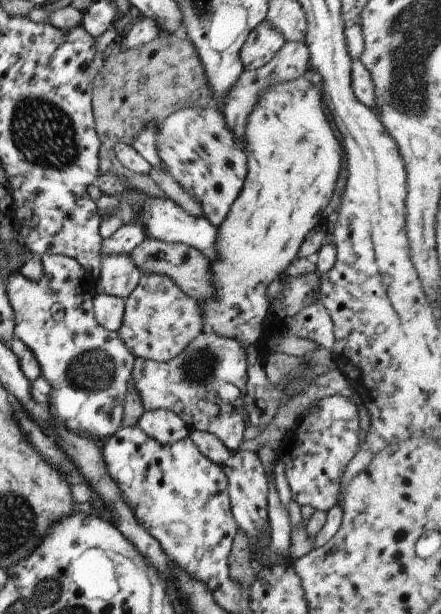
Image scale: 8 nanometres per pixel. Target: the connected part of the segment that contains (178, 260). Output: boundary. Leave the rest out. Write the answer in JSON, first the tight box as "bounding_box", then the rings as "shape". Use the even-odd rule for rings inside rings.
{"bounding_box":[130,236,215,302],"shape":[[[148,236],[139,246],[134,248],[130,256],[135,266],[142,273],[168,276],[184,293],[187,293],[198,302],[208,301],[215,294],[211,263],[193,247],[181,243],[167,244]]]}

